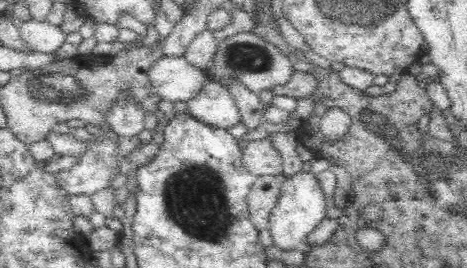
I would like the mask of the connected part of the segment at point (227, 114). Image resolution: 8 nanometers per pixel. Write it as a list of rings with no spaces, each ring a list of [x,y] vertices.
[[[208,80],[202,92],[188,102],[189,115],[214,129],[229,131],[241,124],[242,117],[235,102],[218,81]]]

